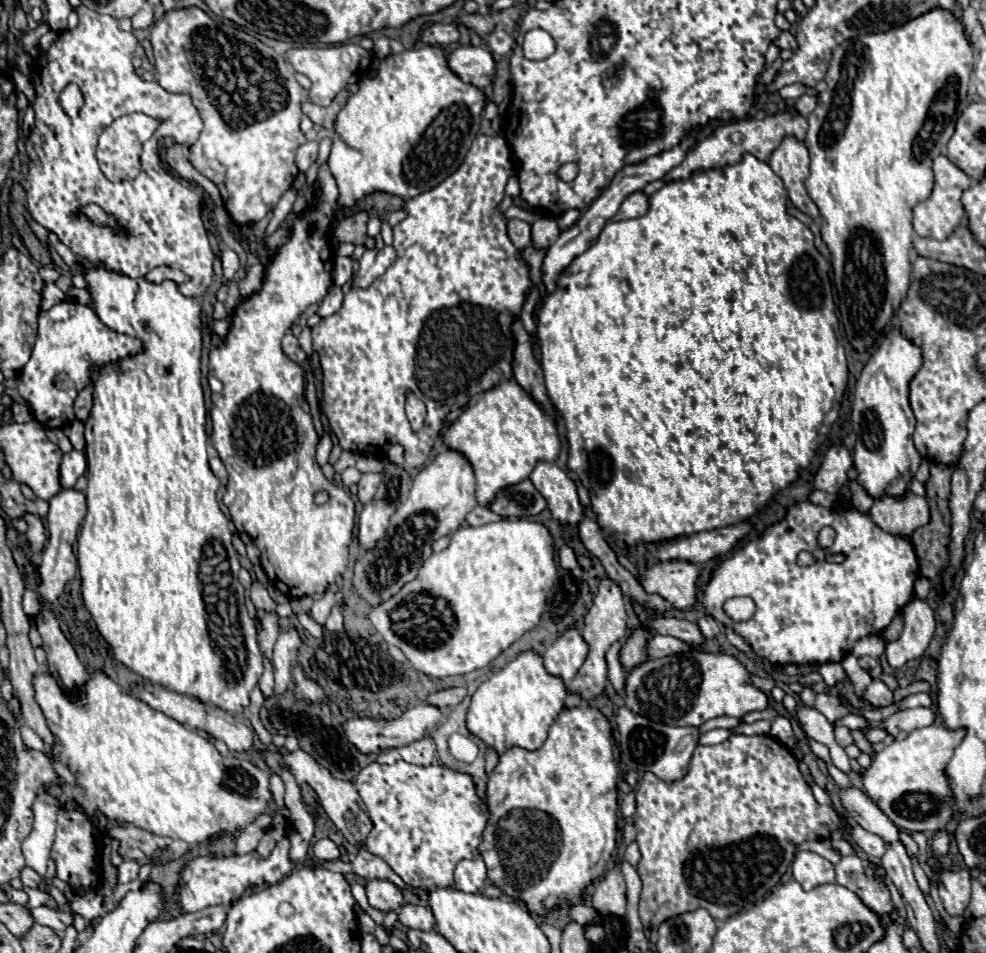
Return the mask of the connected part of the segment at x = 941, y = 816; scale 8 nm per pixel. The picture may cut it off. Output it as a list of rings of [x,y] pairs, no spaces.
[[[928,725],[912,731],[902,741],[894,739],[888,747],[874,753],[872,765],[862,773],[862,783],[868,797],[898,829],[934,833],[954,821],[952,797],[944,767],[952,757],[952,749],[962,741],[962,737],[964,729],[950,731],[944,725]]]

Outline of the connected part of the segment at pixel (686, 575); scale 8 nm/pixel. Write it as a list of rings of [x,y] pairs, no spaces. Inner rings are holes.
[[[668,561],[668,563],[650,565],[646,575],[640,577],[640,583],[646,589],[646,593],[658,593],[666,601],[670,601],[672,607],[686,611],[686,609],[692,609],[692,605],[696,601],[696,577],[698,575],[700,575],[698,565],[692,565],[692,563],[686,563],[686,561]]]

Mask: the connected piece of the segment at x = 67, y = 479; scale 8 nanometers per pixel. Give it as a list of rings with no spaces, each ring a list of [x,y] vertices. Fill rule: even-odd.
[[[72,449],[70,453],[66,453],[62,457],[62,463],[60,463],[60,481],[62,481],[62,489],[68,489],[68,487],[74,487],[76,485],[76,479],[80,475],[86,473],[86,457],[82,451],[76,451]]]

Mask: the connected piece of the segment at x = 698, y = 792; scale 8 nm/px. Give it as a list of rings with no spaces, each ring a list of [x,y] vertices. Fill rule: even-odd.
[[[732,735],[720,745],[698,745],[690,771],[682,781],[664,783],[654,773],[646,773],[636,787],[634,827],[642,853],[636,867],[642,879],[640,919],[644,927],[656,927],[674,915],[702,907],[714,919],[724,921],[762,901],[772,891],[792,863],[800,843],[828,839],[838,825],[836,811],[814,799],[798,769],[798,759],[776,737]]]

